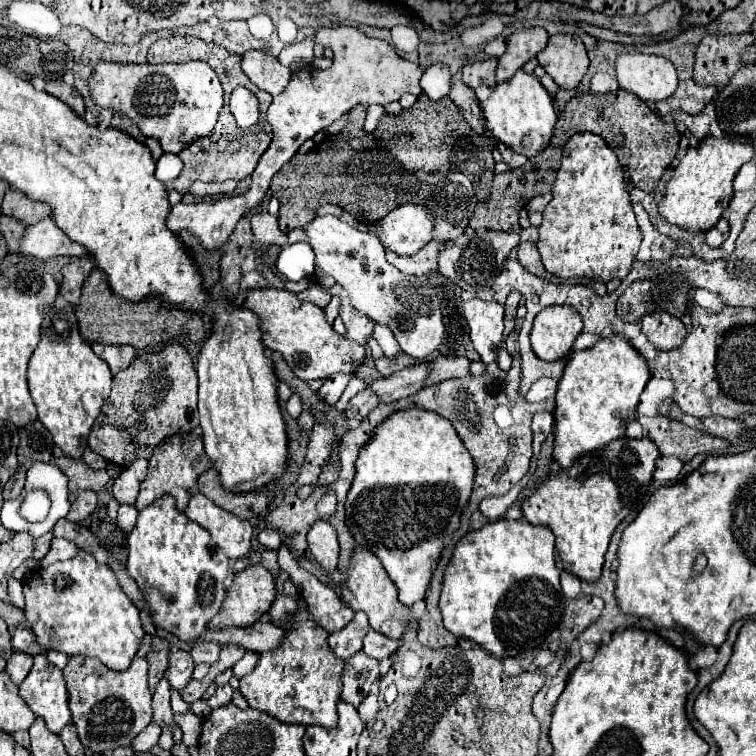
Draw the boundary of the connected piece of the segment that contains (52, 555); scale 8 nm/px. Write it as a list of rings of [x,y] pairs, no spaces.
[[[52,539],[52,547],[40,561],[40,567],[48,567],[56,561],[66,561],[76,553],[78,553],[78,547],[74,547],[74,543],[66,543],[66,539]]]

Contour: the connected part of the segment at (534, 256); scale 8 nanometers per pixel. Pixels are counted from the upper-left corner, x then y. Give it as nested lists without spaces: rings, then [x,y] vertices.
[[[520,243],[518,245],[518,261],[532,275],[548,279],[548,281],[554,281],[554,277],[550,273],[546,273],[546,269],[544,269],[544,265],[540,261],[540,253],[538,253],[538,249],[536,249],[534,243]]]

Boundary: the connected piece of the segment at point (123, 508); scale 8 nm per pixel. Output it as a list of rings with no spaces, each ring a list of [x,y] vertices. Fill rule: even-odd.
[[[120,505],[116,523],[118,523],[118,527],[120,527],[122,531],[130,533],[130,531],[134,529],[134,525],[136,525],[136,517],[138,517],[138,511],[136,511],[134,505]]]

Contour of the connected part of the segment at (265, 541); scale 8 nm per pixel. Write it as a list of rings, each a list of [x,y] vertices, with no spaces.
[[[262,529],[260,533],[258,533],[258,541],[266,547],[266,549],[278,549],[280,545],[282,545],[282,539],[280,539],[280,535],[278,535],[278,531],[274,531],[274,529]]]

